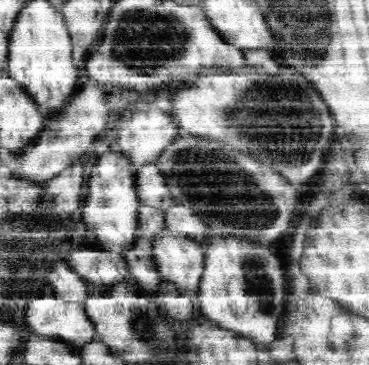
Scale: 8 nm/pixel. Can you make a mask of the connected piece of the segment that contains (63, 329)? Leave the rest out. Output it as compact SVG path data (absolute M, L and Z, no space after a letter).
M45 294L28 304L25 320L38 336L80 346L97 340L97 325L86 310L85 303L60 302L56 296Z

